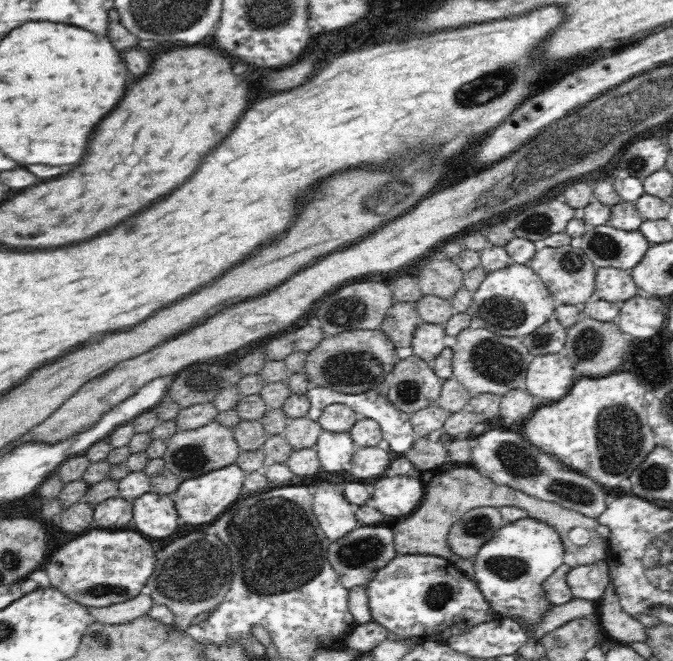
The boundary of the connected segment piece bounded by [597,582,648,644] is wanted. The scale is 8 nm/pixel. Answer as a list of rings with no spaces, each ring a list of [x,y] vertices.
[[[608,582],[604,594],[601,596],[602,611],[597,615],[597,618],[602,631],[621,644],[644,642],[648,638],[644,631],[644,625],[631,618],[631,615],[623,610],[613,585],[612,582]]]

